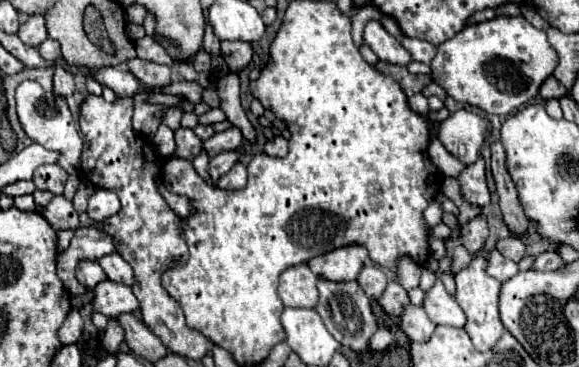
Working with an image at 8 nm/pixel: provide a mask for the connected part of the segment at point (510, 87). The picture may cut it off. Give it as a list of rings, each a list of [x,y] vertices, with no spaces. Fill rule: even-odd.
[[[495,16],[493,20],[485,20],[479,24],[467,24],[459,34],[443,42],[437,48],[437,56],[431,62],[431,78],[457,102],[477,106],[487,114],[507,116],[513,110],[527,104],[533,96],[537,96],[539,86],[543,84],[545,78],[553,74],[555,66],[557,52],[547,42],[545,30],[535,28],[523,16]]]

